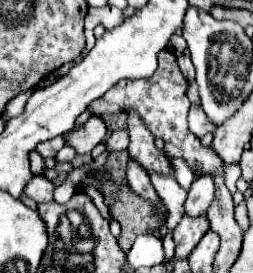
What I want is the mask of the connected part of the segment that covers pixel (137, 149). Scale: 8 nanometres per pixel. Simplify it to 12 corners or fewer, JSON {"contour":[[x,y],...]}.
{"contour":[[128,111],[130,157],[146,171],[172,175],[170,159],[152,133]]}

